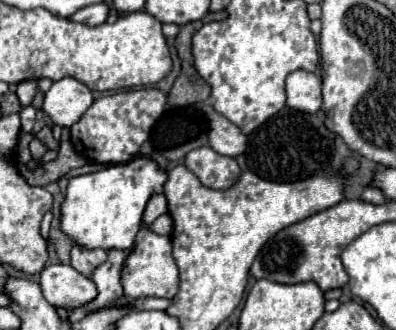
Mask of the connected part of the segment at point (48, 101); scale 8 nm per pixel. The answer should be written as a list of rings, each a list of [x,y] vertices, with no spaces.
[[[66,77],[54,81],[52,87],[44,93],[42,109],[56,125],[70,127],[84,115],[92,101],[92,93],[86,85],[72,77]]]

